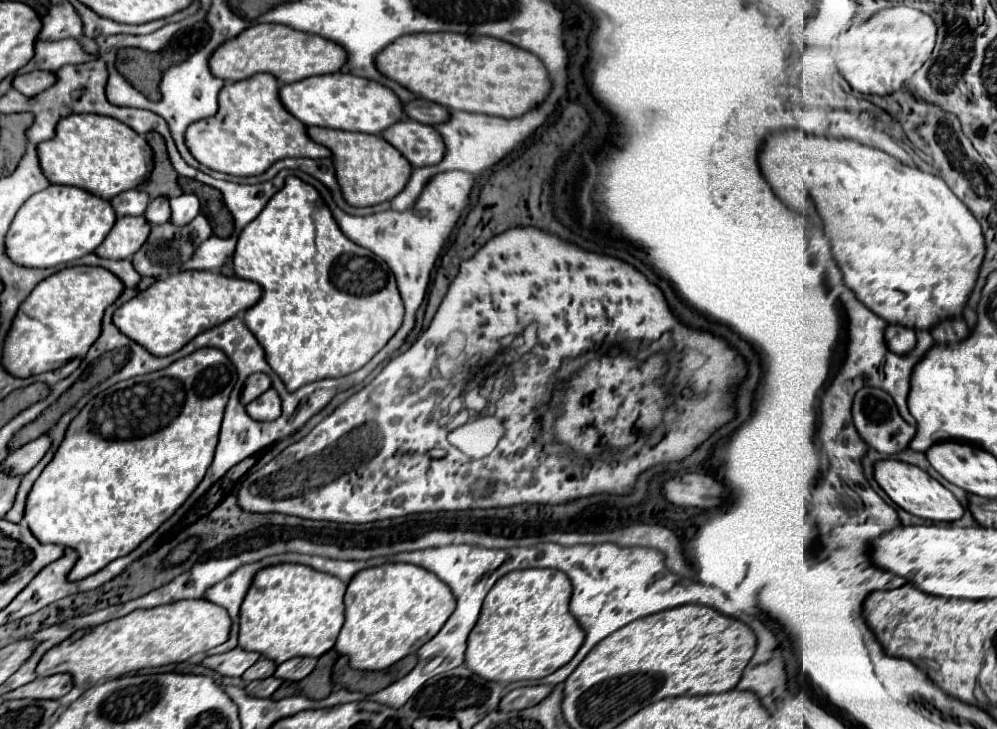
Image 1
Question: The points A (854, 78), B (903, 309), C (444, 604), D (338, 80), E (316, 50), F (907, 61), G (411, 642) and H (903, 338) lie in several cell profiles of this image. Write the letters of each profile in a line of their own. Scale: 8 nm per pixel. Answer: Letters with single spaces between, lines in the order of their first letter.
A F
B
C G
D
E
H

